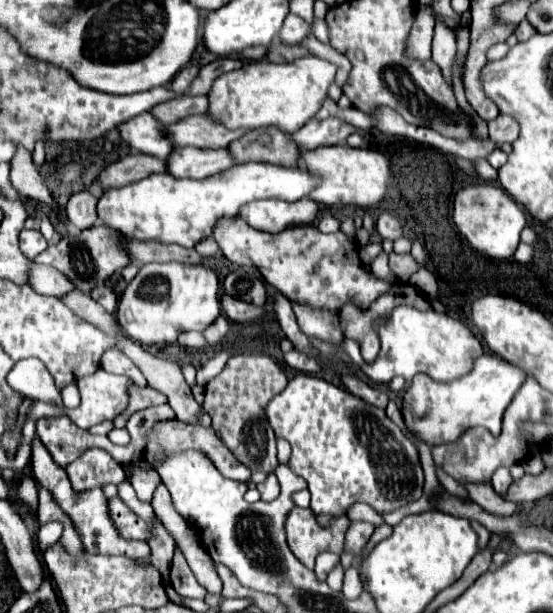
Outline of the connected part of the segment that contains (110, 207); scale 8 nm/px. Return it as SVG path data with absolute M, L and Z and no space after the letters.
M234 164L230 170L224 170L222 174L214 174L206 180L178 180L170 174L150 174L148 178L142 178L138 182L126 184L124 188L112 188L102 194L98 200L98 218L102 220L104 226L120 230L128 238L138 238L138 240L156 240L162 244L178 244L184 248L194 248L202 238L212 236L212 230L218 220L230 218L238 214L238 208L246 202L262 200L262 198L278 198L286 202L294 202L304 198L314 190L318 184L318 178L308 174L306 170L300 168L280 168L272 164Z

